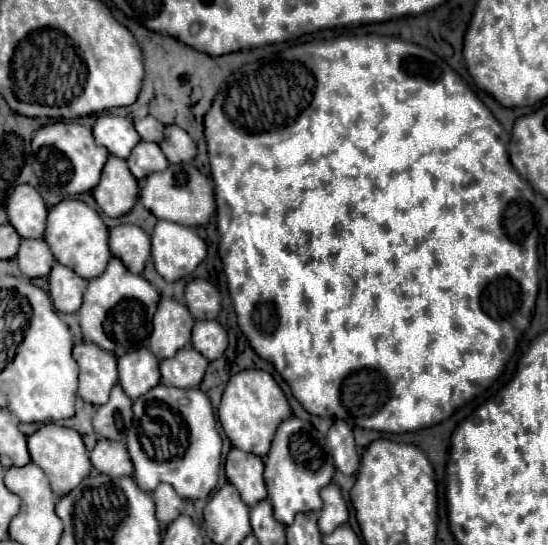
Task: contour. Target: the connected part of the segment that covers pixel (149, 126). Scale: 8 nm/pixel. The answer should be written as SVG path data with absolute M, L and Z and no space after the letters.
M147 115L147 117L135 121L135 129L137 129L137 133L141 135L143 141L161 141L165 125L159 119Z

